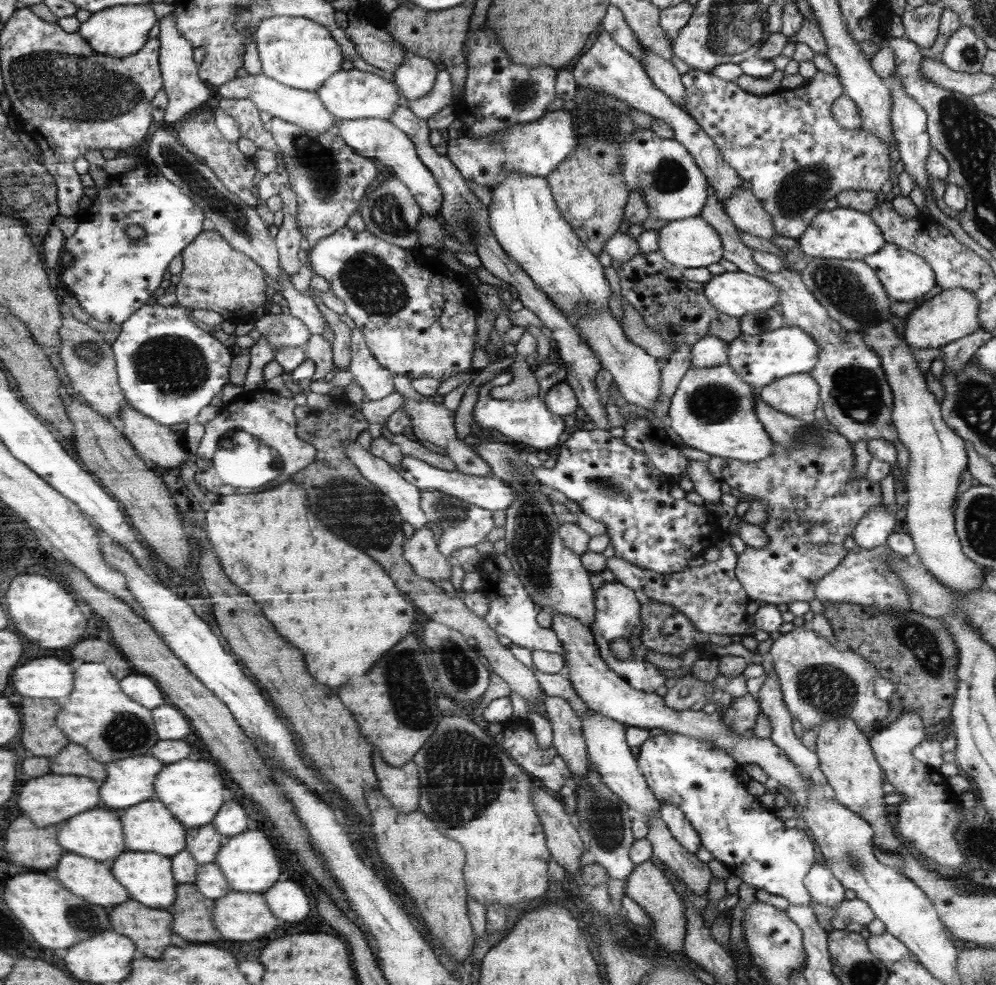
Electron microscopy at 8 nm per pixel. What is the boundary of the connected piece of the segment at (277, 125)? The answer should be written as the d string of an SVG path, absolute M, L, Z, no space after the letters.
M276 117L265 122L265 127L272 132L291 176L291 186L297 196L297 219L302 233L300 246L309 251L320 240L346 227L360 200L366 198L366 188L376 180L378 166L370 157L356 153L334 132L312 132Z

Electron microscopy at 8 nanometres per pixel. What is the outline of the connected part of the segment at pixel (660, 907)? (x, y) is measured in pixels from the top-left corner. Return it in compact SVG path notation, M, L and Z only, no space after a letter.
M646 861L636 865L625 880L624 894L637 902L653 920L653 926L646 933L652 934L660 948L672 956L684 956L683 948L687 934L686 905L674 885L668 880L659 865Z

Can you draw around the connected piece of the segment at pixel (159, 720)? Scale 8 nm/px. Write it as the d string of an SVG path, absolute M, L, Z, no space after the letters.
M174 705L153 708L155 728L162 740L182 740L191 734L191 724L186 715Z

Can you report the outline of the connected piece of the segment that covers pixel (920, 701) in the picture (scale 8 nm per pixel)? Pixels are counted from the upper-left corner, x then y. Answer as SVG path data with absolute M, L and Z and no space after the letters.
M847 602L823 603L823 606L824 611L821 614L823 614L828 619L828 623L830 623L837 641L840 642L841 645L852 649L854 652L860 653L860 656L863 656L866 660L871 661L871 663L875 665L877 669L879 669L879 674L884 678L888 678L888 680L891 680L894 684L894 695L892 695L892 697L888 699L889 703L891 704L891 712L887 716L887 718L883 720L880 728L886 728L893 720L898 719L904 711L918 711L918 714L920 714L922 720L925 722L925 732L930 732L930 734L938 734L938 732L946 730L946 728L950 726L951 706L955 699L958 684L956 676L959 660L958 647L956 645L956 642L954 642L951 633L948 632L947 626L943 624L942 620L926 616L924 613L919 613L912 609L890 612L883 611L882 609L876 607L862 606L861 604L850 604Z

